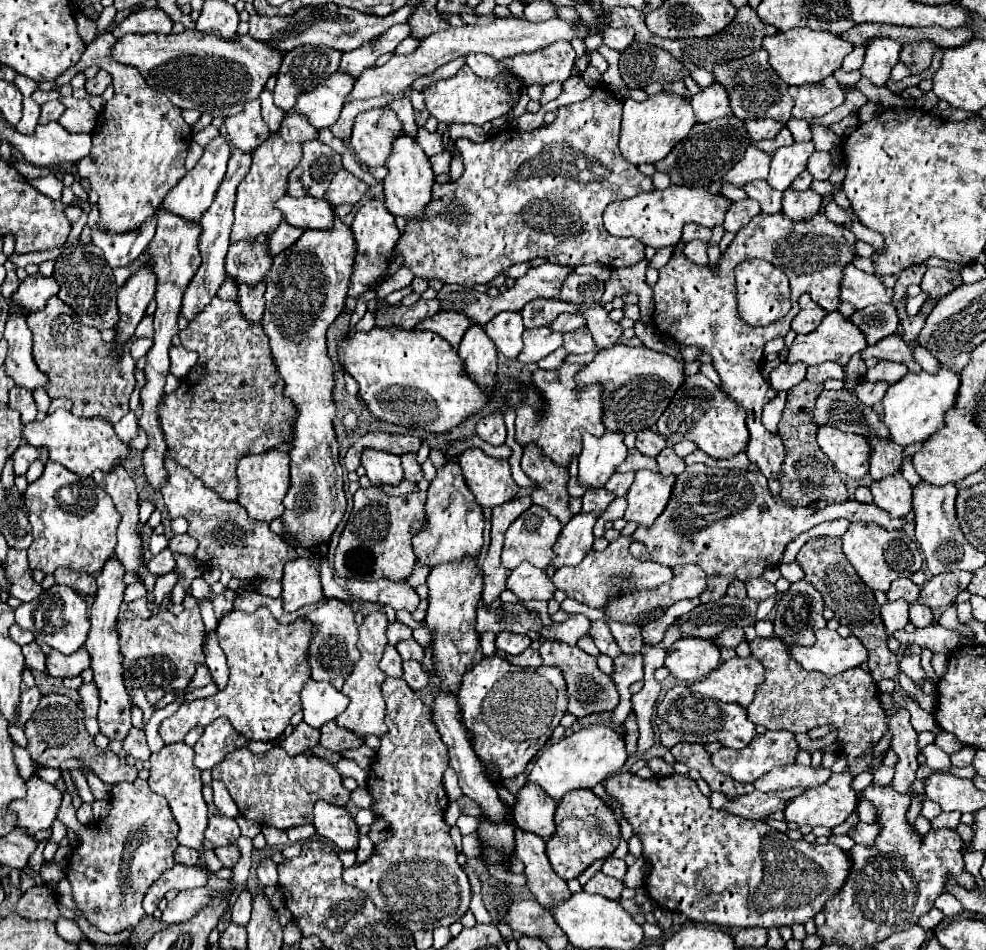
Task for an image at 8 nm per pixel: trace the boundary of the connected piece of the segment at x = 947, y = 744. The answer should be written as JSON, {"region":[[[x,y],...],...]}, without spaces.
{"region":[[[945,730],[939,732],[935,744],[939,746],[939,748],[943,748],[947,754],[953,754],[953,752],[957,752],[959,748],[963,748],[963,744],[955,738],[955,734],[945,732]]]}

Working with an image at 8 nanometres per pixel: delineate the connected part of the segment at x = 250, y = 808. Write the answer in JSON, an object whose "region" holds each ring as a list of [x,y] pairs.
{"region":[[[249,748],[229,752],[223,762],[213,768],[213,778],[227,786],[245,818],[281,830],[311,824],[311,812],[317,800],[335,806],[345,806],[349,800],[349,790],[341,784],[341,776],[327,760],[301,754],[289,756],[283,748],[271,748],[265,754],[253,754]]]}

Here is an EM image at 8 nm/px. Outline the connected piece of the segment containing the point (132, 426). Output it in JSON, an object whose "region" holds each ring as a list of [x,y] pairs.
{"region":[[[131,410],[131,412],[129,412],[127,416],[123,416],[113,428],[115,428],[117,436],[119,436],[123,442],[129,444],[129,440],[137,436],[137,416],[135,416],[135,412]]]}

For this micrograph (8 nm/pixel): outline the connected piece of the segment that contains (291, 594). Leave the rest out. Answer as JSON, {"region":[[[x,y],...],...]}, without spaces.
{"region":[[[297,558],[287,562],[281,584],[283,584],[281,598],[285,612],[295,612],[307,604],[317,604],[323,598],[319,566],[311,564],[309,560]]]}

